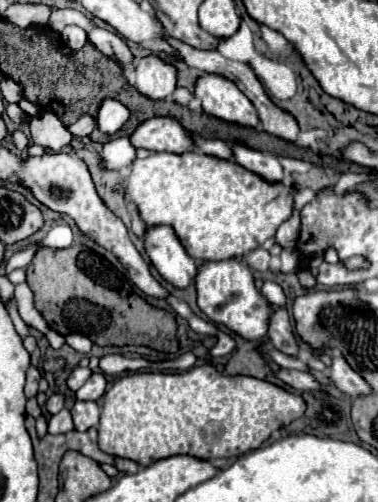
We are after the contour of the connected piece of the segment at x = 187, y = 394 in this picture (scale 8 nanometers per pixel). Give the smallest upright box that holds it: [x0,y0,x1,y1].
[99,365,305,467]

